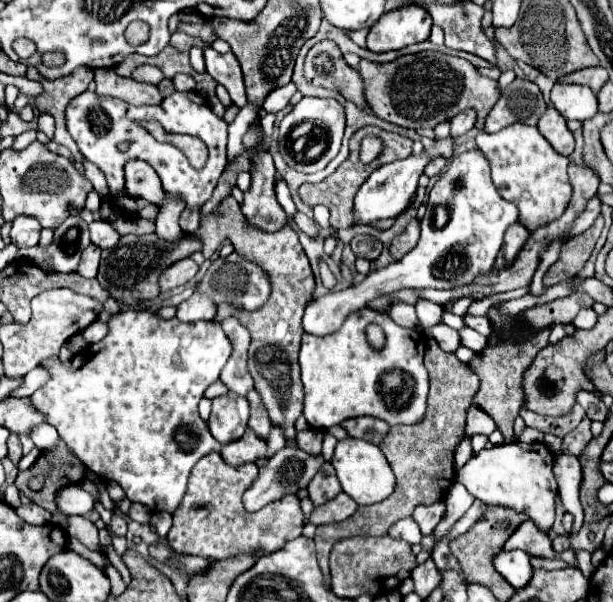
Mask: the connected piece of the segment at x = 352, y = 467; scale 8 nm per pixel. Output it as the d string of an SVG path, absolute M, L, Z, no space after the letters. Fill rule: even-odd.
M343 439L337 443L333 453L333 467L337 471L337 479L343 491L355 499L357 505L373 505L387 499L395 489L395 475L381 453L381 449L373 443L365 443L363 439Z

